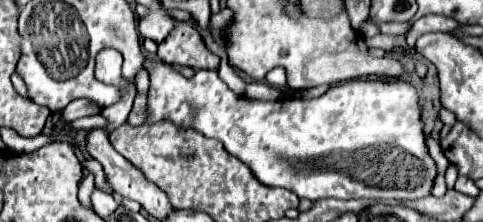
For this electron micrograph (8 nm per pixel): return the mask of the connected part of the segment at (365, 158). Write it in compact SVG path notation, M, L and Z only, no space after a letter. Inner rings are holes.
M146 61L146 71L150 73L150 91L148 91L148 103L146 103L146 123L160 123L160 121L170 121L180 129L196 129L202 135L210 137L210 139L218 139L224 143L226 151L230 151L232 155L236 155L240 161L244 161L254 177L268 185L268 187L282 187L288 189L292 193L296 193L300 199L360 199L360 197L368 197L368 199L420 199L420 197L428 197L430 189L432 189L432 181L436 177L436 163L432 161L432 157L428 155L428 147L424 143L424 135L422 135L422 121L420 121L420 109L418 109L418 95L414 91L412 85L394 79L394 81L386 81L386 77L363 77L351 79L350 81L340 82L338 85L332 85L324 95L316 97L316 99L308 99L308 101L300 101L300 99L280 99L280 101L258 101L258 99L248 99L242 95L236 95L234 91L230 91L226 87L226 83L222 83L222 79L218 77L218 71L196 71L194 77L186 79L180 75L177 70L172 69L171 65L166 63L154 63L154 61Z

